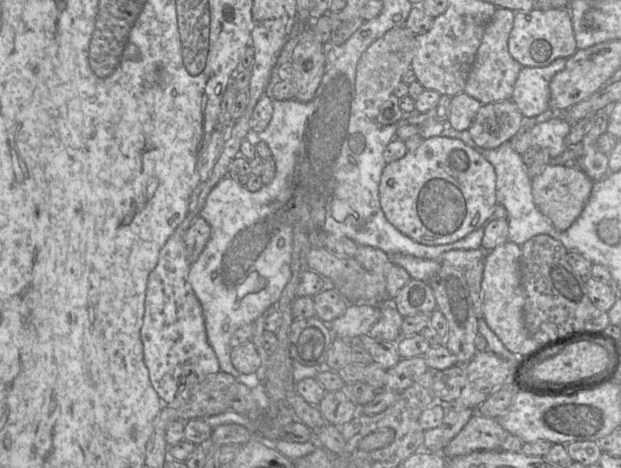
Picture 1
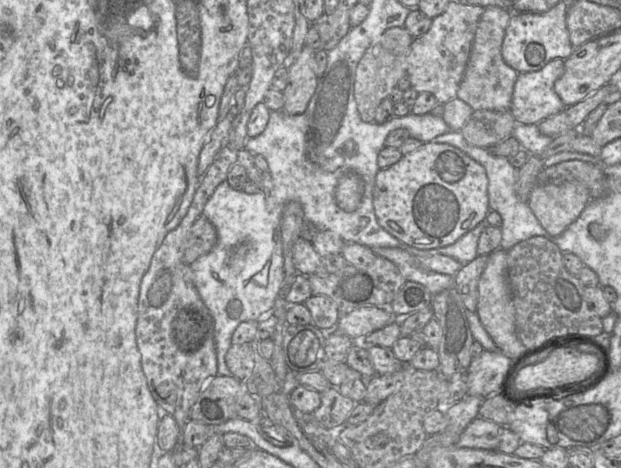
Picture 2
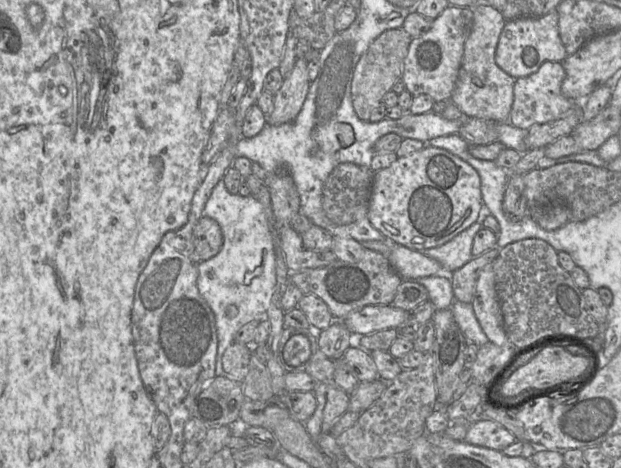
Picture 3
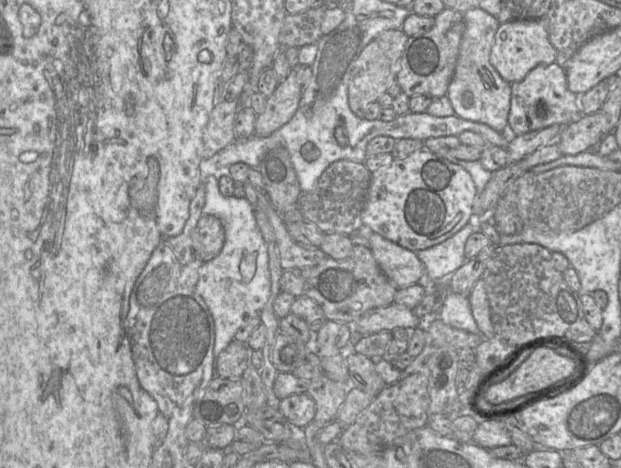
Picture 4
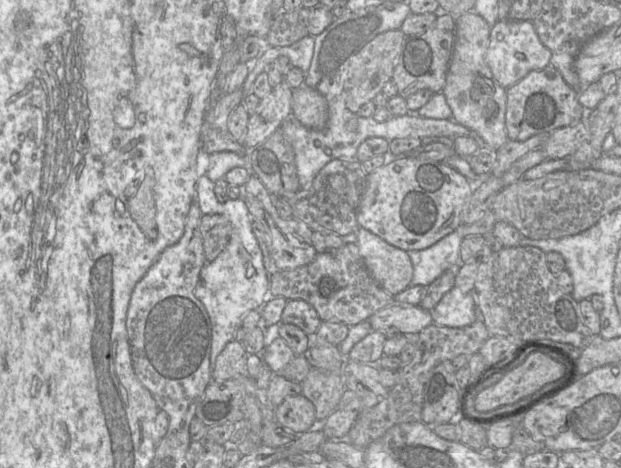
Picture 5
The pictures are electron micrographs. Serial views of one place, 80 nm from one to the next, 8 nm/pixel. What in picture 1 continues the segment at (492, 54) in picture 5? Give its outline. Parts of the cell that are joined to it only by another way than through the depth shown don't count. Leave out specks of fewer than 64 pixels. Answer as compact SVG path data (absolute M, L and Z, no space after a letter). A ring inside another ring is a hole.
M534 8L529 12L515 12L508 50L523 67L545 67L558 58L571 57L577 49L569 8Z

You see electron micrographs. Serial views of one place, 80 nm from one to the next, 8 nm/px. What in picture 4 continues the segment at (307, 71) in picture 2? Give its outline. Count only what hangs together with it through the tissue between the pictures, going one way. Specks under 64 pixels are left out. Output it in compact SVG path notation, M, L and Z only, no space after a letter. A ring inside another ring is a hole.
M291 69L289 75L279 83L266 100L264 112L257 115L255 135L266 137L287 124L296 113L302 97L303 86Z

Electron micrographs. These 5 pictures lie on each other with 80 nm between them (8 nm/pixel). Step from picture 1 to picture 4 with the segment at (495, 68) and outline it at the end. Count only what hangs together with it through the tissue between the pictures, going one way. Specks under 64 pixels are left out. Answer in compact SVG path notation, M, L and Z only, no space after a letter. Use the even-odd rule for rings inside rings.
M479 7L464 12L463 17L465 28L447 97L458 117L487 124L498 132L506 132L511 106L511 84L490 63L490 52L500 22Z

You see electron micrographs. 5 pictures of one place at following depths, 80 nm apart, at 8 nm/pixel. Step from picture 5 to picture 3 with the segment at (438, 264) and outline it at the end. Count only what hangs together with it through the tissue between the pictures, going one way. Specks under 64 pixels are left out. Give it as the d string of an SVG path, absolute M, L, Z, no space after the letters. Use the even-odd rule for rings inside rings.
M481 218L481 220L473 223L447 243L421 252L438 261L445 272L452 273L473 258L473 239L476 233L482 228Z

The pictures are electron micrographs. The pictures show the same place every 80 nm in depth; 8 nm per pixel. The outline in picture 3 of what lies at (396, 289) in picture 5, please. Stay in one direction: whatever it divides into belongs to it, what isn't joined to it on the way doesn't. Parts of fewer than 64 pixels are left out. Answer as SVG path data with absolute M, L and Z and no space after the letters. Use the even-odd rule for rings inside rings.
M391 243L391 252L387 258L404 280L417 280L433 275L451 279L452 273L445 272L438 261L421 251L411 250L397 243Z

